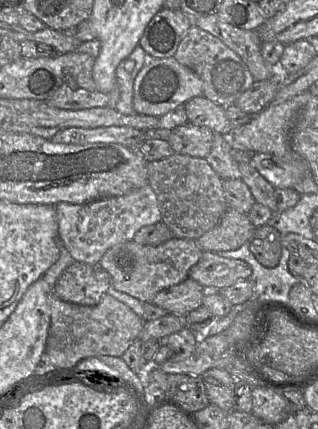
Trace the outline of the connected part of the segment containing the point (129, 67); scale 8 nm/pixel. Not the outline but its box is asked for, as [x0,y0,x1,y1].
[115,44,150,114]

